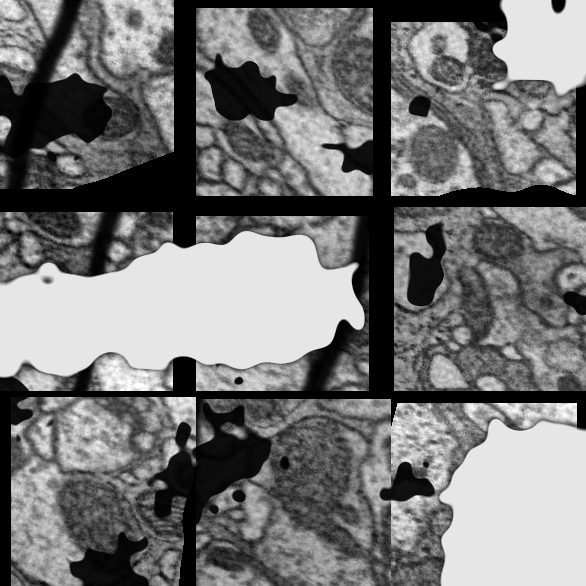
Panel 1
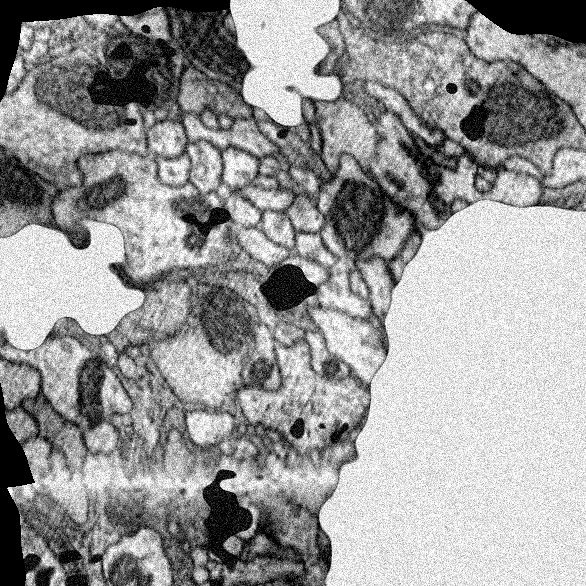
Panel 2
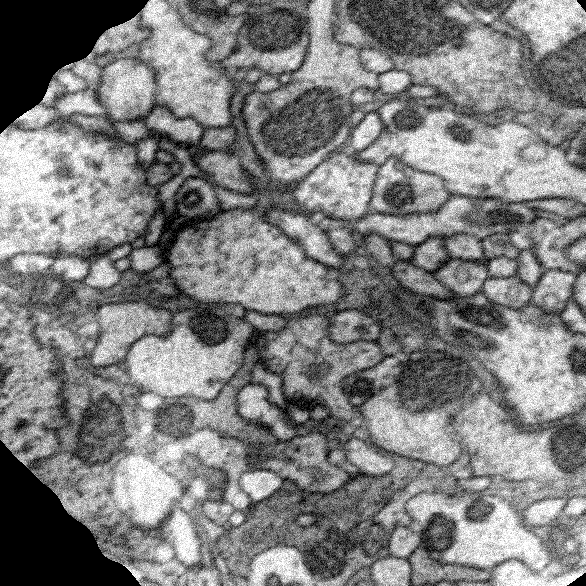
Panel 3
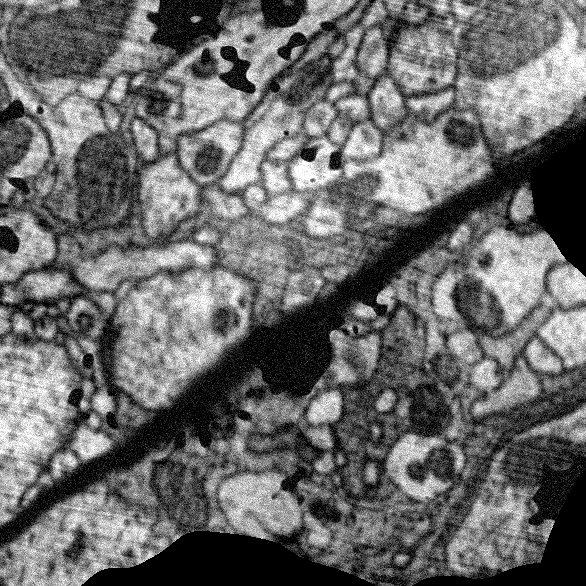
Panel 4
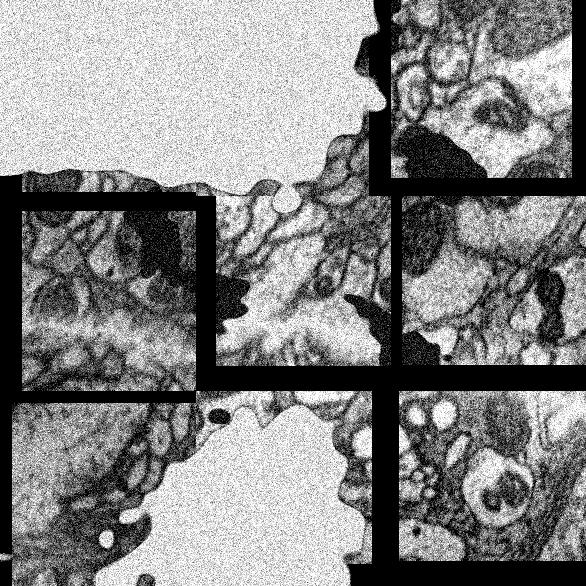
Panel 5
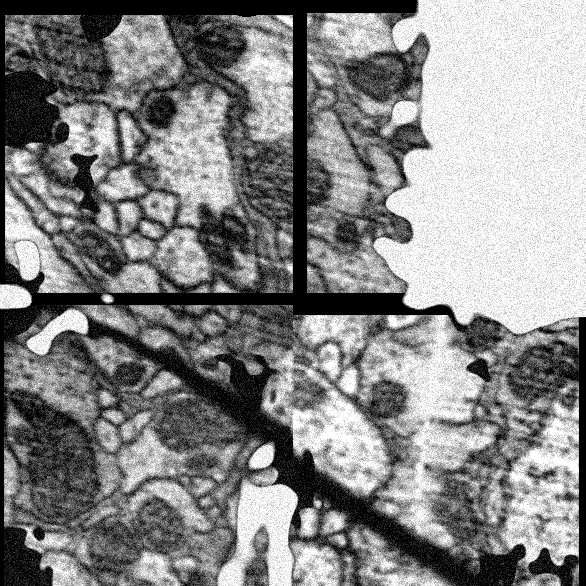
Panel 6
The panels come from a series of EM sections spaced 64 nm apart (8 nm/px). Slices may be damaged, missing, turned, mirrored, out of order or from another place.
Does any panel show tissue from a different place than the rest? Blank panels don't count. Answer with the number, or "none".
none

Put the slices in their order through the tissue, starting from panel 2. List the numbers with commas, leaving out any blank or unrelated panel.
2, 5, 3, 4, 6, 1

